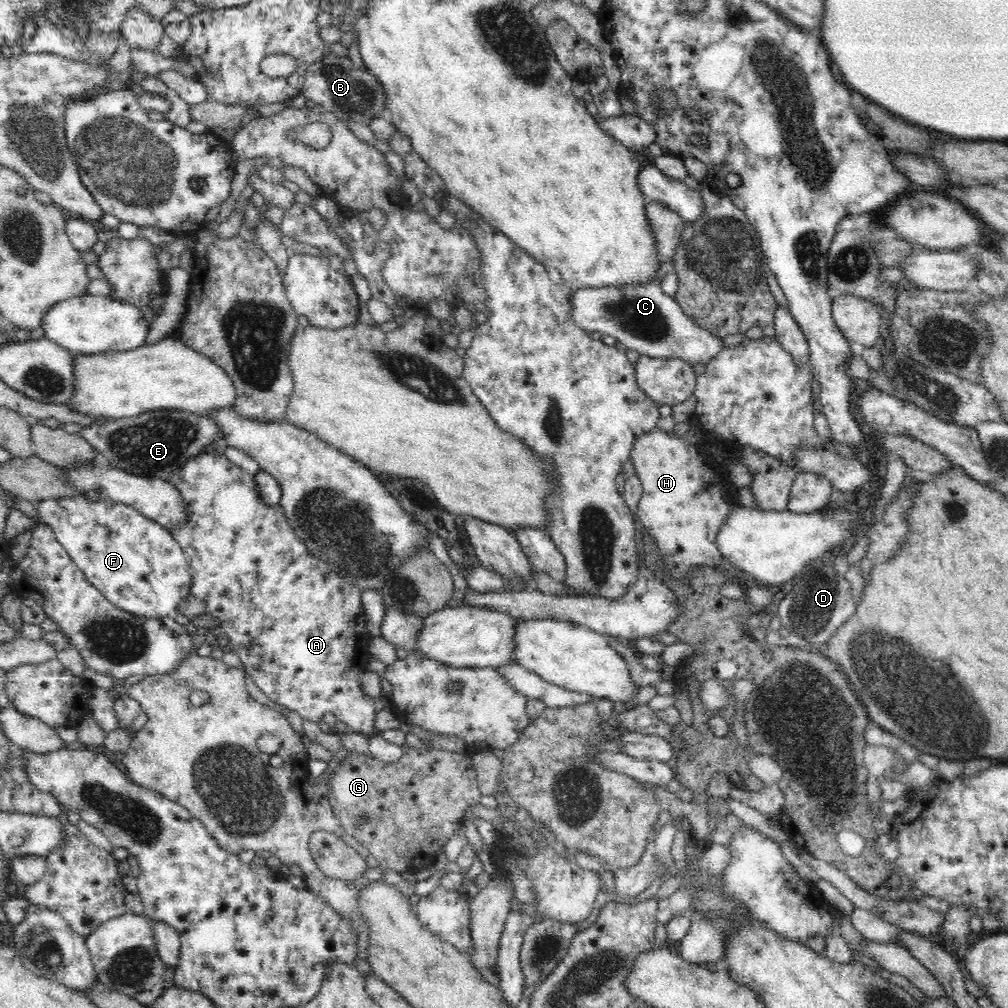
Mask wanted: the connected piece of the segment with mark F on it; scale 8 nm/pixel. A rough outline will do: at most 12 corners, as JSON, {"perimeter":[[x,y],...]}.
{"perimeter":[[85,495],[35,502],[118,609],[178,613],[192,571],[168,529]]}

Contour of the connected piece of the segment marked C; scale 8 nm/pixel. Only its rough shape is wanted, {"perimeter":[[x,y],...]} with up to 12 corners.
{"perimeter":[[660,287],[573,291],[571,319],[652,358],[725,346]]}

